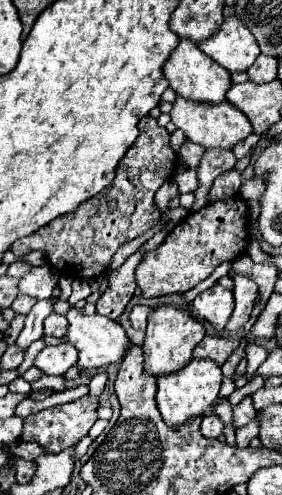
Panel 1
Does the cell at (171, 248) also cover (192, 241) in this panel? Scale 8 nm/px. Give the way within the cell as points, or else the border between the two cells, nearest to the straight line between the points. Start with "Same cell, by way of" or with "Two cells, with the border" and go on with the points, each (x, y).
Same cell, by way of (184, 249)

